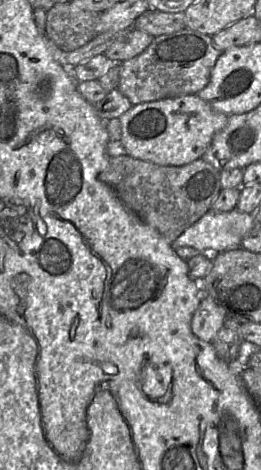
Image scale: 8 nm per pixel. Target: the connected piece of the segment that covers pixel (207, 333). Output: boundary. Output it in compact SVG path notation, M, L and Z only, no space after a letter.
M203 295L191 320L192 333L202 341L212 342L225 319L225 310L213 298Z

